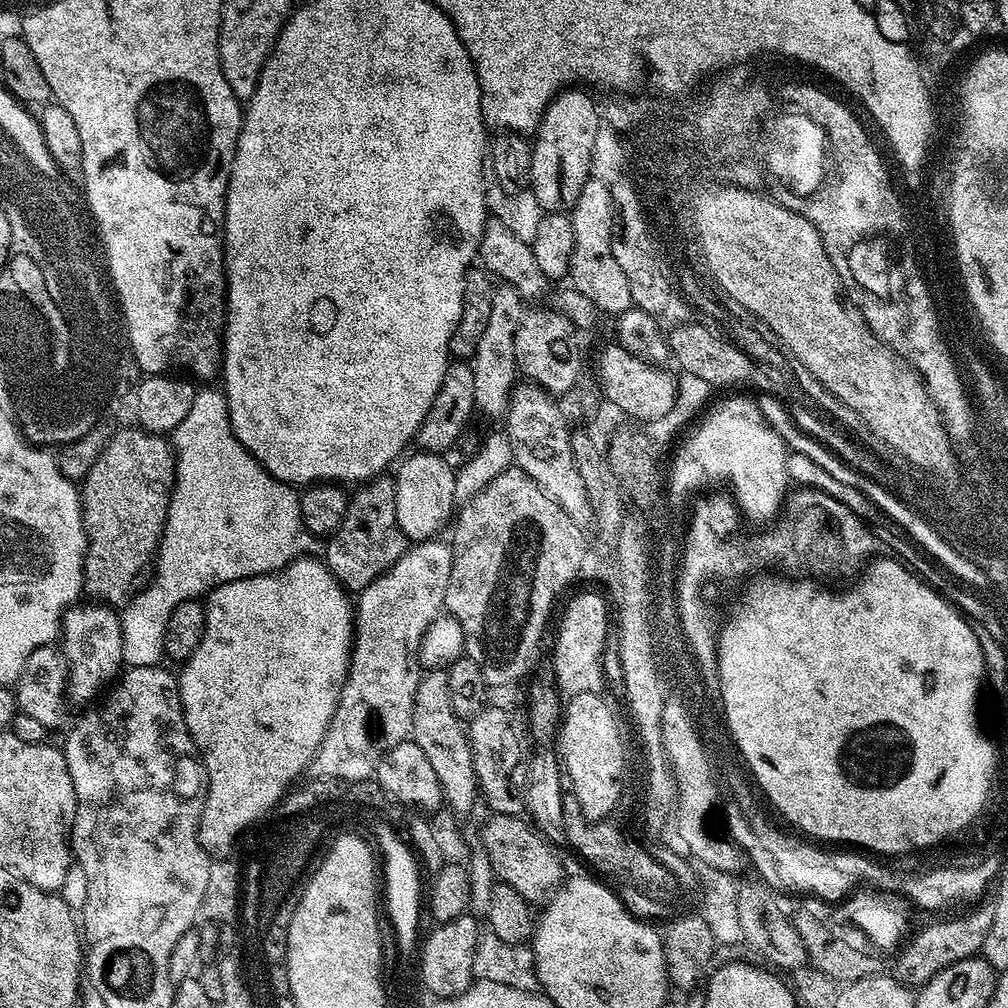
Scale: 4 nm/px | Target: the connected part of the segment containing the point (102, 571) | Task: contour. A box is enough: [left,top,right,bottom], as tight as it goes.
[80,427,176,610]

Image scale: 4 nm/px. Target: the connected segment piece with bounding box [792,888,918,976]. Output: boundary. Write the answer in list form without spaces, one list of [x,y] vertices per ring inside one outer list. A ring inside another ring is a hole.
[[[868,888],[861,890],[864,891],[855,891],[836,903],[823,897],[803,897],[804,900],[800,901],[794,913],[792,912],[792,921],[797,929],[800,922],[810,922],[812,916],[832,938],[841,939],[846,945],[853,944],[856,952],[864,955],[865,959],[873,960],[870,976],[881,975],[893,965],[896,953],[907,937],[908,922],[914,921],[918,914],[911,903],[898,893],[877,892]]]

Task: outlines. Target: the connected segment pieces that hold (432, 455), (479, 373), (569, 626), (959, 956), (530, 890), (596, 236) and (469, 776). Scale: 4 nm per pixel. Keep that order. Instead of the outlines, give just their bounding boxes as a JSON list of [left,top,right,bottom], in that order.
[[394,450,458,541],[472,283,526,417],[554,592,610,695],[895,904,994,986],[482,814,566,902],[570,178,633,317],[411,669,480,818]]

